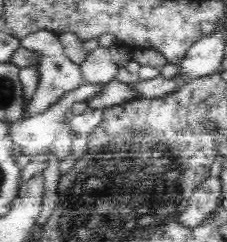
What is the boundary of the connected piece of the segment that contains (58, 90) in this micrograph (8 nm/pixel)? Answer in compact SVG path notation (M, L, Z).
M40 29L28 36L22 38L22 48L36 49L42 51L42 62L38 66L39 72L42 74L40 87L36 92L36 96L32 98L32 102L26 106L26 116L29 117L35 114L40 114L58 104L66 95L74 93L76 90L82 89L89 84L87 77L78 63L63 53L63 48L59 43L59 35L54 31Z

